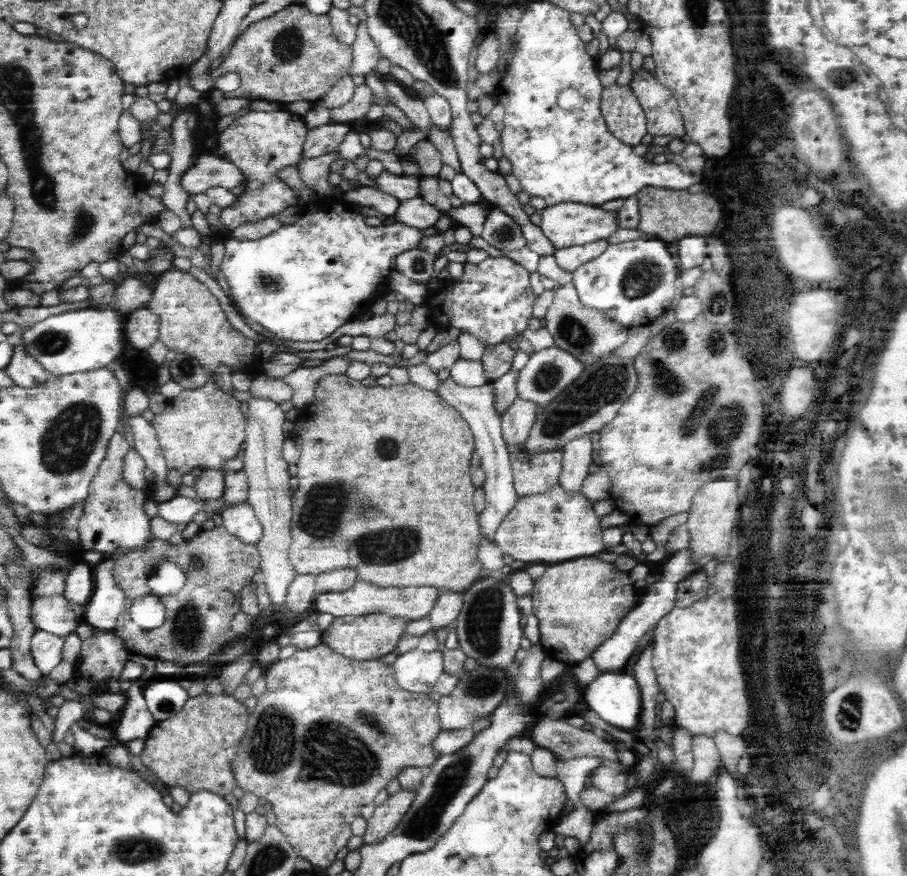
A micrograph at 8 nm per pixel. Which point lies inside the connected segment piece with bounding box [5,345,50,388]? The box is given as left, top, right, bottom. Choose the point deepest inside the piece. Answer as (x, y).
(25, 372)

